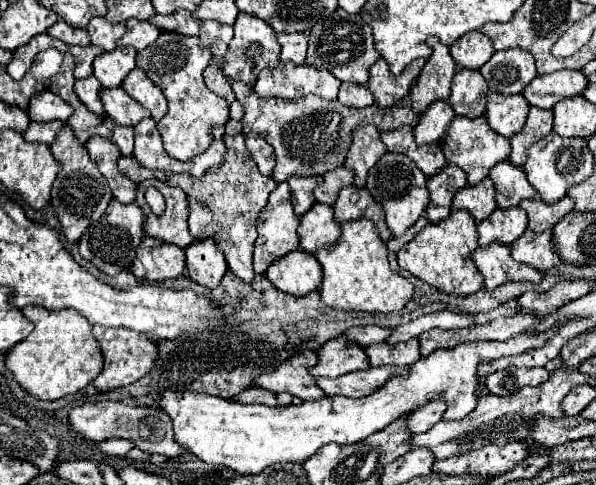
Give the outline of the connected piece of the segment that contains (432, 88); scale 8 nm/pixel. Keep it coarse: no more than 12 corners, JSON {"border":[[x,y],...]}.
{"border":[[431,40],[433,54],[409,96],[423,112],[447,100],[457,72],[449,48]]}

